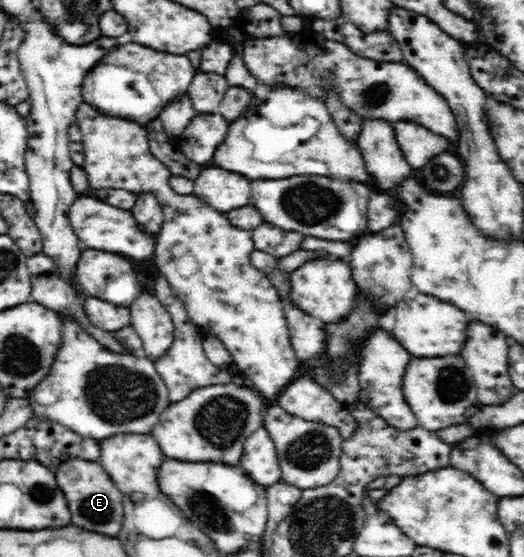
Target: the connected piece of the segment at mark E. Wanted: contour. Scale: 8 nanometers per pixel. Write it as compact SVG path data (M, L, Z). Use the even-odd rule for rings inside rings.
M70 459L62 463L54 473L58 477L57 484L68 502L72 523L78 527L86 527L88 531L96 531L110 537L114 535L116 538L123 526L122 492L118 491L104 467L94 460Z

